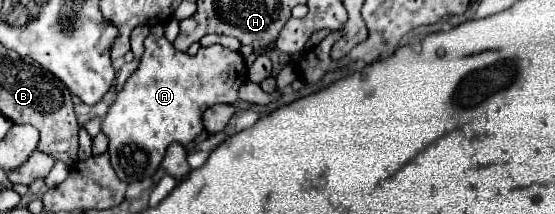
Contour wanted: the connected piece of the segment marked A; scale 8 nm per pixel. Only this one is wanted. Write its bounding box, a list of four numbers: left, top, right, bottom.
[102,25,248,183]

